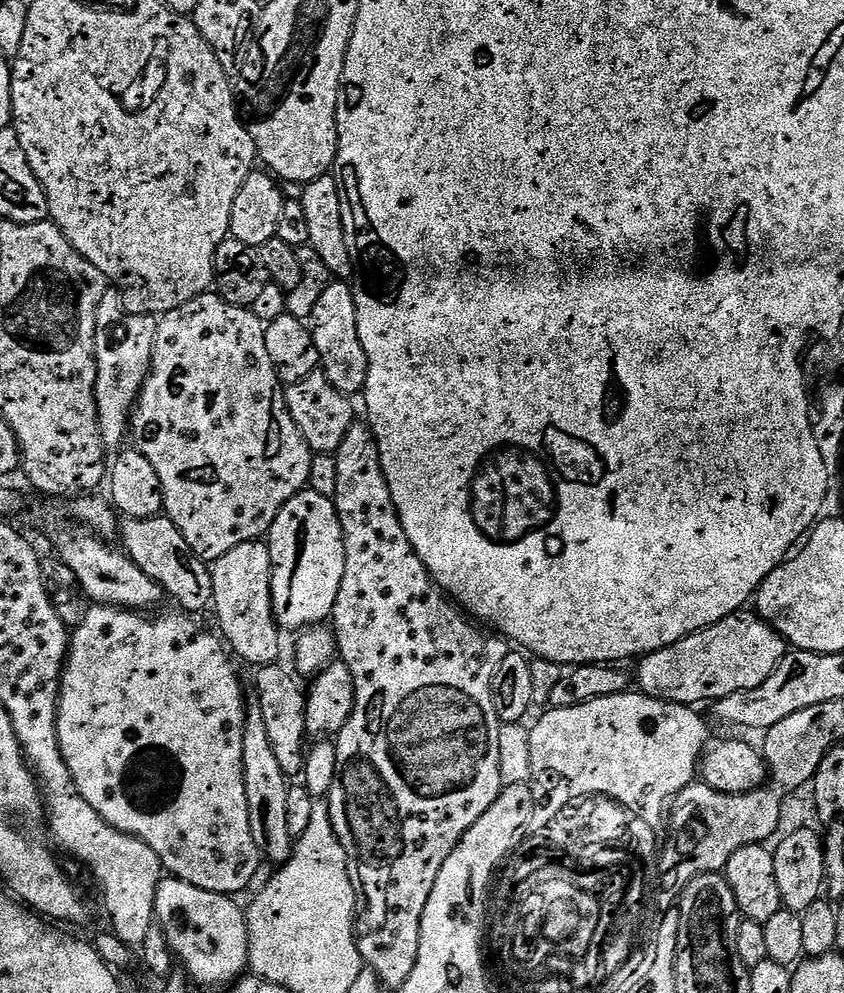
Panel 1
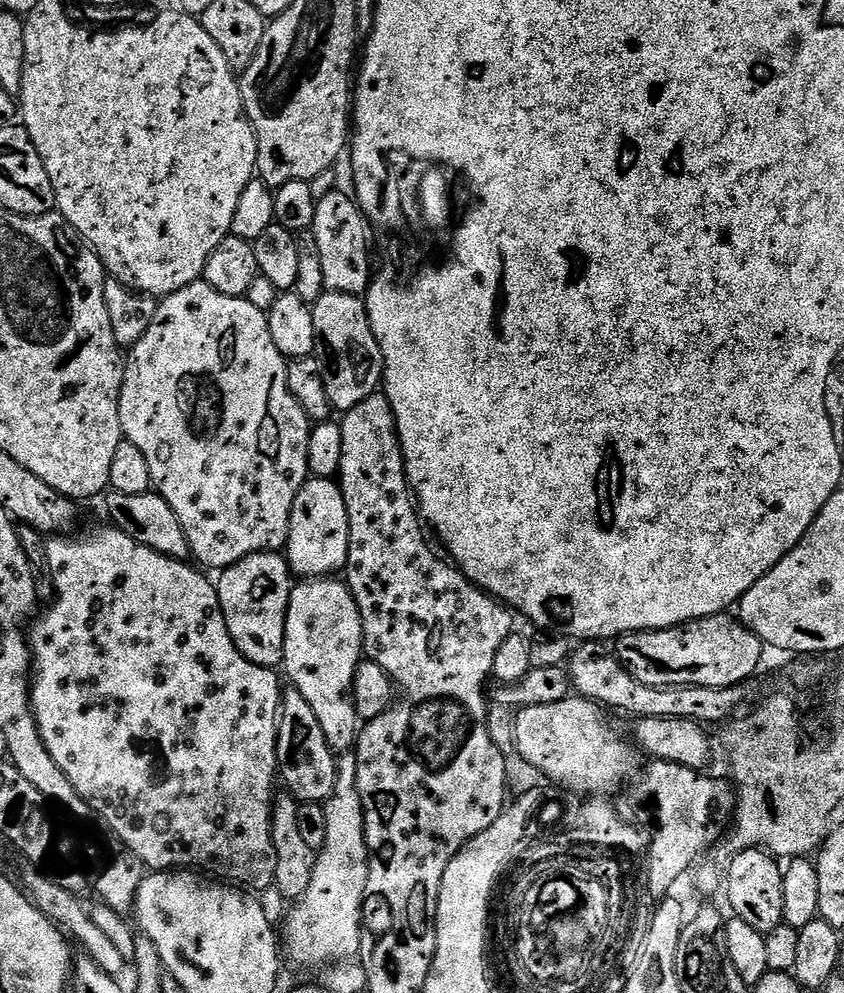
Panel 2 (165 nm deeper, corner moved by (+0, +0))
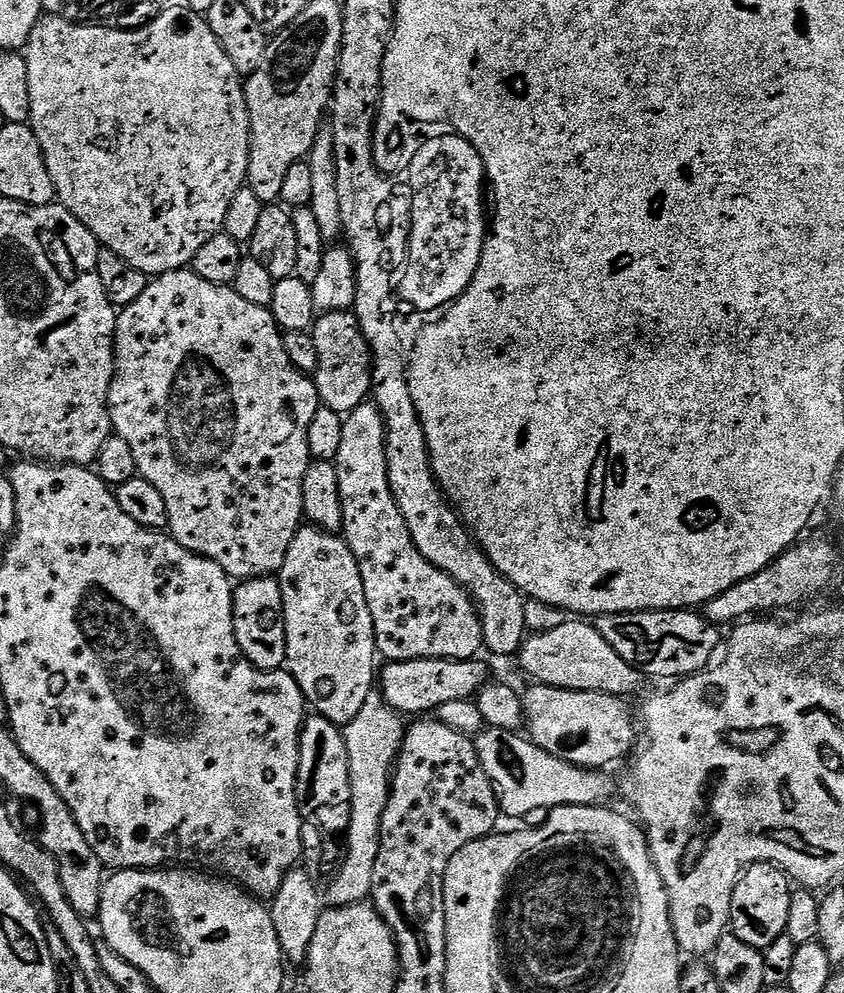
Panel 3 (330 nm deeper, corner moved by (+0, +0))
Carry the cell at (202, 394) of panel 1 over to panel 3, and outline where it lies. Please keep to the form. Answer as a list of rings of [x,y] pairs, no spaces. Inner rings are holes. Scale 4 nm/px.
[[[180,268],[176,272],[167,272],[149,279],[142,295],[119,309],[116,318],[116,369],[108,395],[113,433],[121,436],[130,445],[130,450],[134,450],[137,473],[146,482],[150,482],[150,486],[158,486],[158,494],[162,494],[162,499],[166,502],[167,531],[170,535],[179,544],[186,546],[186,550],[218,562],[218,566],[222,566],[224,573],[233,581],[276,576],[286,562],[286,550],[290,550],[290,542],[294,542],[305,519],[304,479],[310,463],[308,431],[310,421],[320,407],[322,405],[316,381],[299,372],[290,362],[282,329],[272,317],[272,309],[246,302],[246,298],[242,298],[235,287],[214,286],[214,282],[198,278],[198,274],[188,268]]]

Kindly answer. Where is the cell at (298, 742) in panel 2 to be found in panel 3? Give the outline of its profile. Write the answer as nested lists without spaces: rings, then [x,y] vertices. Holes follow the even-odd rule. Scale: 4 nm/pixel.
[[[305,715],[304,729],[300,732],[298,754],[298,778],[296,801],[301,817],[317,824],[329,837],[347,833],[350,826],[350,754],[346,754],[346,742],[341,725],[327,720],[325,716]]]

